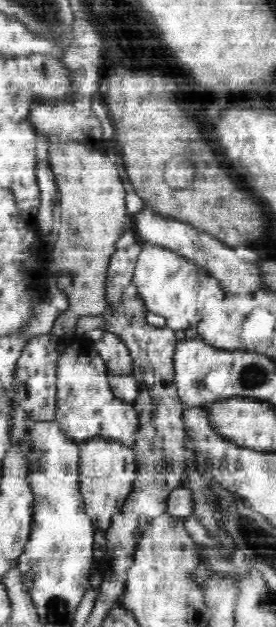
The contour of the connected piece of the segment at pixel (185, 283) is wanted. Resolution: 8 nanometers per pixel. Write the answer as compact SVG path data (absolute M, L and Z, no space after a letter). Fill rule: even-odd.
M150 242L144 244L138 255L131 281L132 287L146 301L151 317L163 320L174 331L186 330L199 323L208 309L216 309L216 301L225 294L220 292L220 284L204 268L176 250Z

